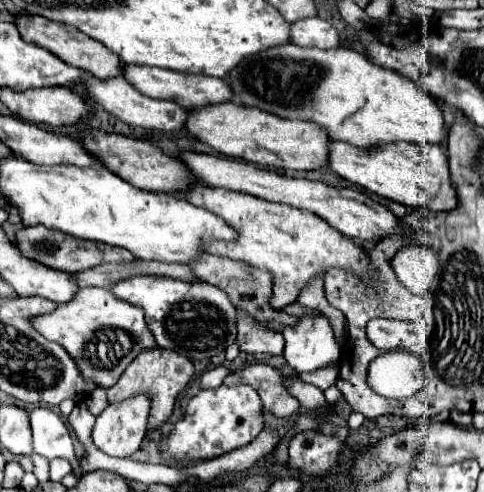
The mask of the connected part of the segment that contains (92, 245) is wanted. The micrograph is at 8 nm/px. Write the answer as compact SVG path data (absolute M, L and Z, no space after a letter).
M43 225L19 229L15 243L25 257L35 259L35 261L39 261L39 263L43 263L51 269L59 269L59 271L65 271L65 273L85 271L85 269L97 267L101 263L125 263L125 261L135 259L127 249L113 249L113 245L101 245L101 243L95 243L95 241L81 241L81 239L69 237L61 231L45 229Z

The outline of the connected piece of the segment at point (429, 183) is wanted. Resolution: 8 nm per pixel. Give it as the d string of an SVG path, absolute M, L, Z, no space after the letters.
M329 141L327 167L339 177L407 207L427 207L431 211L453 211L457 207L455 189L449 179L447 155L439 145L423 147L399 141L381 145L381 149L357 149L343 141Z

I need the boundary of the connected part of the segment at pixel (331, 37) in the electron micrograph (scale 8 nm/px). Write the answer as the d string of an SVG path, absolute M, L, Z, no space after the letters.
M317 15L291 23L289 39L301 47L319 47L319 49L333 49L341 43L337 29Z

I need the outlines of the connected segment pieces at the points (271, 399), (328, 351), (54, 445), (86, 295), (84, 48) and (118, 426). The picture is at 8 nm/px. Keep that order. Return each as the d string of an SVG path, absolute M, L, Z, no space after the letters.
M251 363L233 371L225 379L225 385L251 385L259 393L265 411L275 417L293 417L299 413L301 403L289 393L289 387L285 385L287 379L299 379L299 373L287 375L267 363Z
M321 313L301 315L297 325L287 325L283 329L283 337L283 357L291 369L297 369L299 373L317 371L327 363L337 361L341 355L331 325Z
M35 407L29 419L31 419L31 429L33 429L35 453L47 457L49 461L55 457L63 457L71 461L73 467L79 465L79 459L73 453L71 435L55 411L51 411L49 407Z
M99 287L79 289L71 301L57 305L53 313L31 317L31 325L45 339L59 343L73 357L73 361L77 361L81 375L89 377L89 381L101 389L109 389L139 351L155 347L155 339L145 325L143 311Z
M27 13L17 15L15 25L17 25L17 29L25 41L49 49L51 53L55 53L59 59L63 59L65 63L69 63L73 67L85 69L85 71L93 73L95 77L117 77L117 75L121 75L119 57L113 51L109 51L105 45L101 45L95 39L89 39L85 33L77 31L75 27L69 27L69 25L63 25L57 21L49 21L41 15L27 15Z
M137 395L137 397L127 397L121 403L109 403L101 415L97 415L95 427L93 427L93 443L97 445L97 449L101 449L107 455L113 457L129 457L133 455L145 433L147 433L147 421L149 421L149 399L145 395Z

